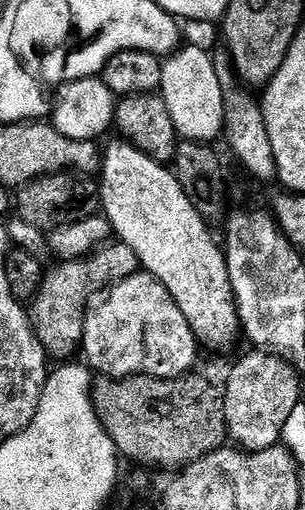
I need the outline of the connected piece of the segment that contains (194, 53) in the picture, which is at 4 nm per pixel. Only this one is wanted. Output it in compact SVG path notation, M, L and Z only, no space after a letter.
M184 45L164 61L159 93L169 109L175 133L180 139L209 144L224 133L227 94L219 82L214 59L201 47Z

